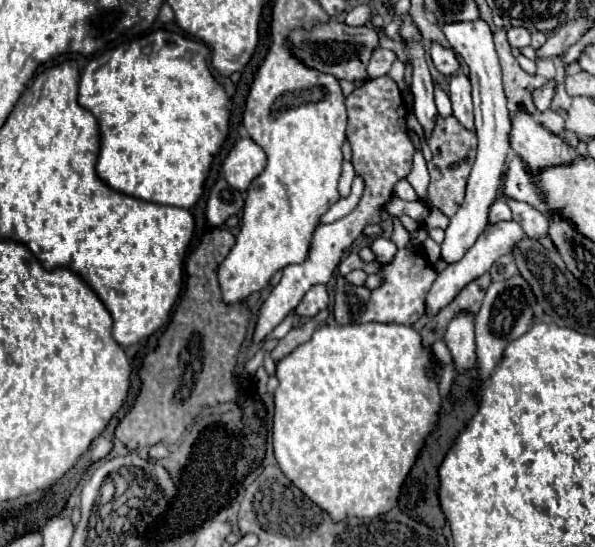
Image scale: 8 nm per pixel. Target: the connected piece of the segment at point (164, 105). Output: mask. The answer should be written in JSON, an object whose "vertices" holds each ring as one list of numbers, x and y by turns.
{"vertices":[[154,31,124,43,96,59,82,71,78,105,98,121,100,153,96,175,114,191,160,205,190,209,204,189,210,163,228,135,228,95,214,81,208,63,208,47,190,37]]}

